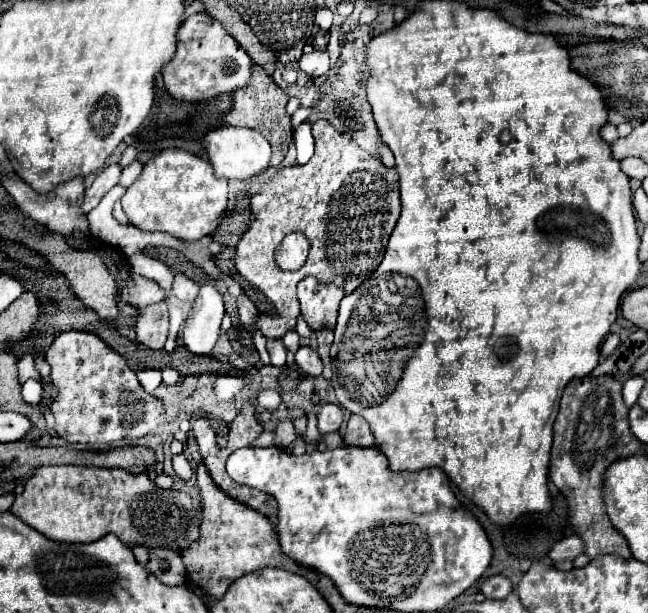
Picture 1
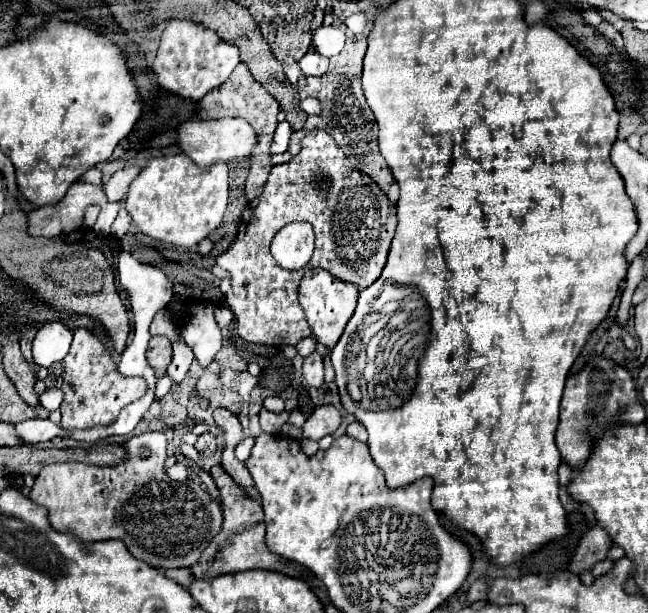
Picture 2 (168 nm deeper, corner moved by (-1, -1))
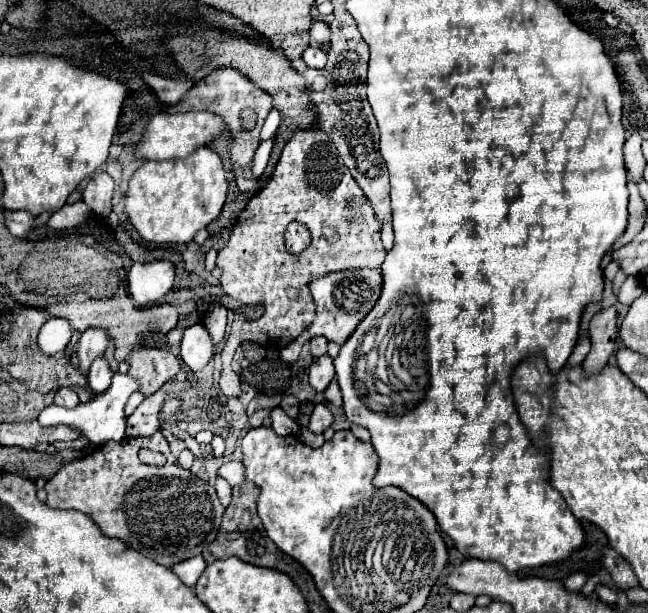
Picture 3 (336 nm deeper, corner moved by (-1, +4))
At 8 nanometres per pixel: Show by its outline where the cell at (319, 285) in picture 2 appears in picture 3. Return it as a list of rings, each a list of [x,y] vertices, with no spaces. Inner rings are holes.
[[[357,268],[357,270],[343,270],[333,272],[321,278],[315,278],[311,282],[311,294],[317,304],[317,316],[313,324],[307,328],[307,334],[313,336],[325,336],[329,342],[345,344],[347,338],[355,332],[359,322],[373,310],[373,306],[379,300],[383,288],[383,272],[379,268]]]

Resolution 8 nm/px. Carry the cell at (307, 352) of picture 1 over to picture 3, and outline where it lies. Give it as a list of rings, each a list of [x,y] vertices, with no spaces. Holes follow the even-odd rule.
[[[323,356],[323,358],[313,360],[313,364],[311,364],[311,368],[309,368],[309,382],[311,382],[311,386],[313,386],[317,392],[325,392],[333,378],[335,378],[333,358]]]

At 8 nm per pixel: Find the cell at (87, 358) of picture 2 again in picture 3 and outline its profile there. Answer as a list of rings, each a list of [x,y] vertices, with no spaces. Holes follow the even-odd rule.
[[[89,328],[81,334],[81,340],[77,342],[77,360],[79,360],[79,370],[83,370],[83,376],[89,372],[89,364],[105,354],[105,346],[109,342],[109,336],[105,330],[99,328]]]

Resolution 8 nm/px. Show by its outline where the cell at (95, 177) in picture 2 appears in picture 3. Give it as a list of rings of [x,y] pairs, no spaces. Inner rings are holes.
[[[97,172],[83,191],[83,201],[97,216],[109,216],[112,211],[113,180],[107,172]]]

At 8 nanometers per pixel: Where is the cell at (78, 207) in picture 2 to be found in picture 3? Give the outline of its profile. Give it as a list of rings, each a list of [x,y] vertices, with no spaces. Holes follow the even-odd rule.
[[[5,212],[5,224],[7,230],[15,236],[15,238],[25,238],[25,234],[33,228],[33,216],[27,212]]]

